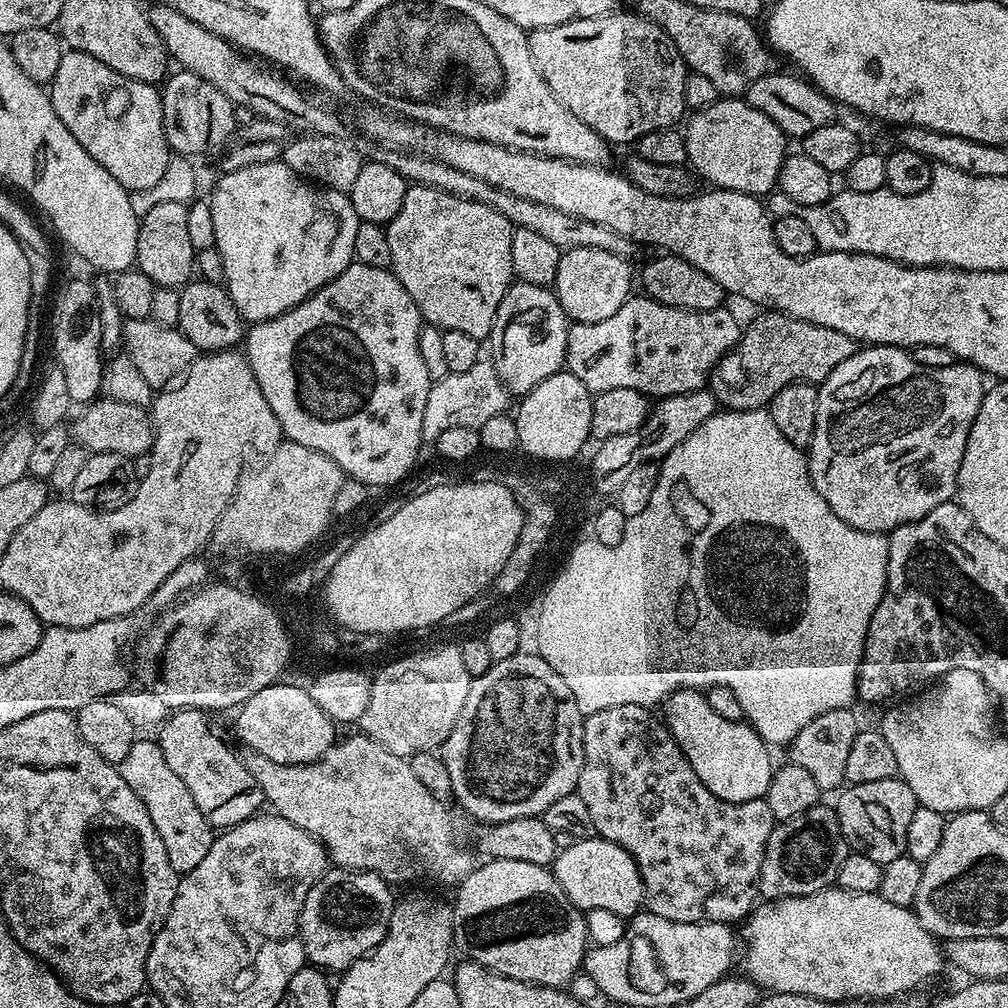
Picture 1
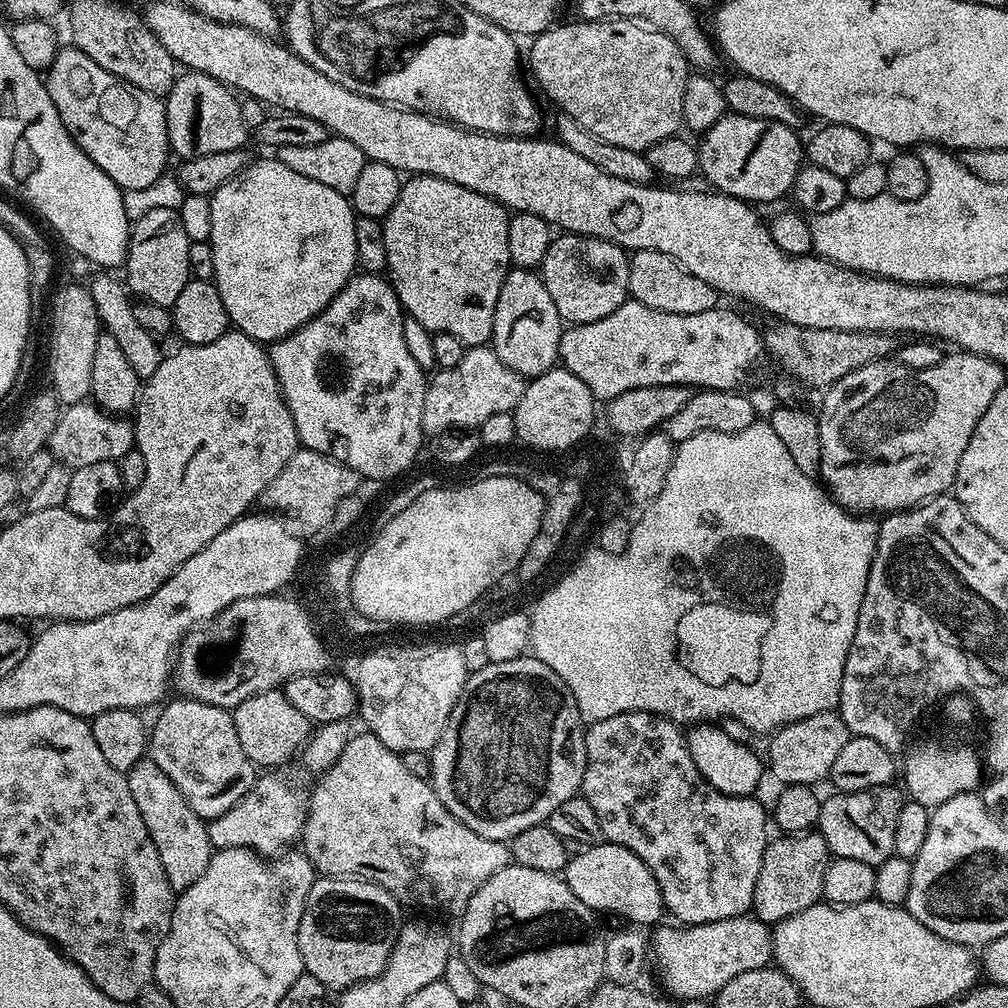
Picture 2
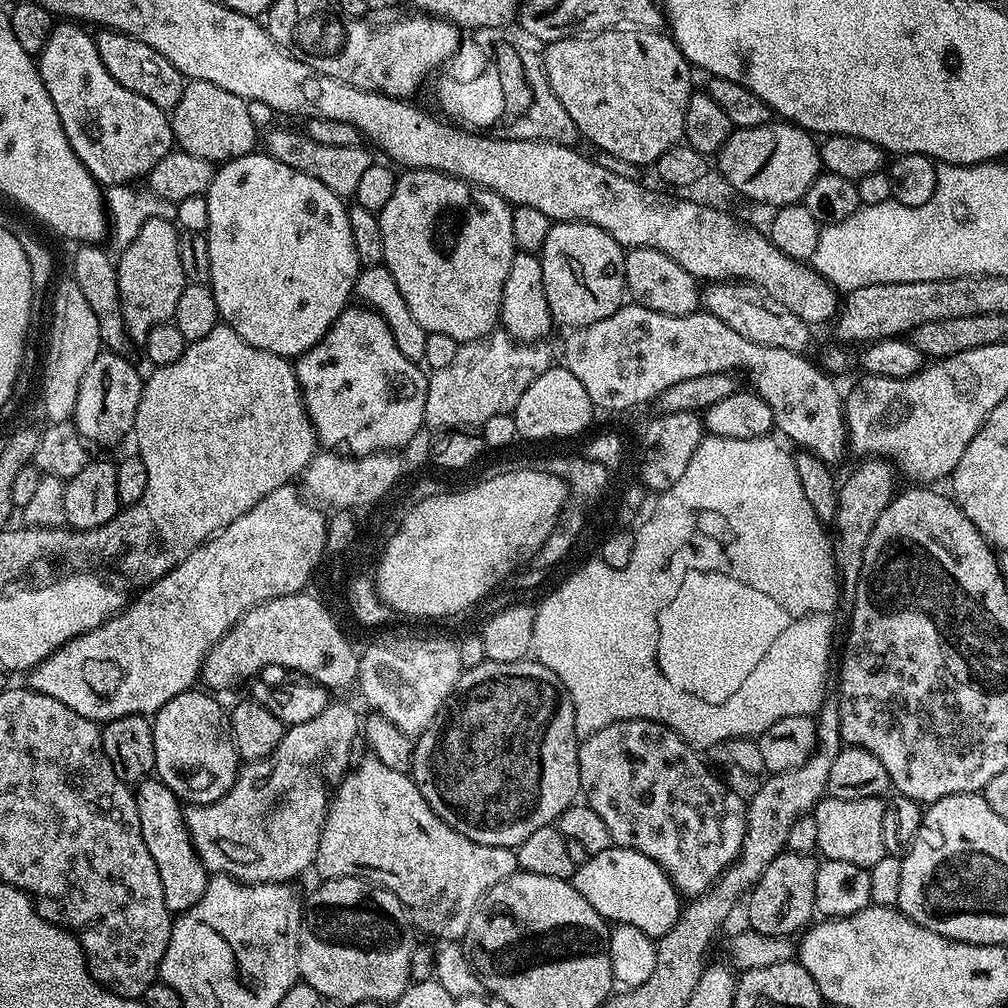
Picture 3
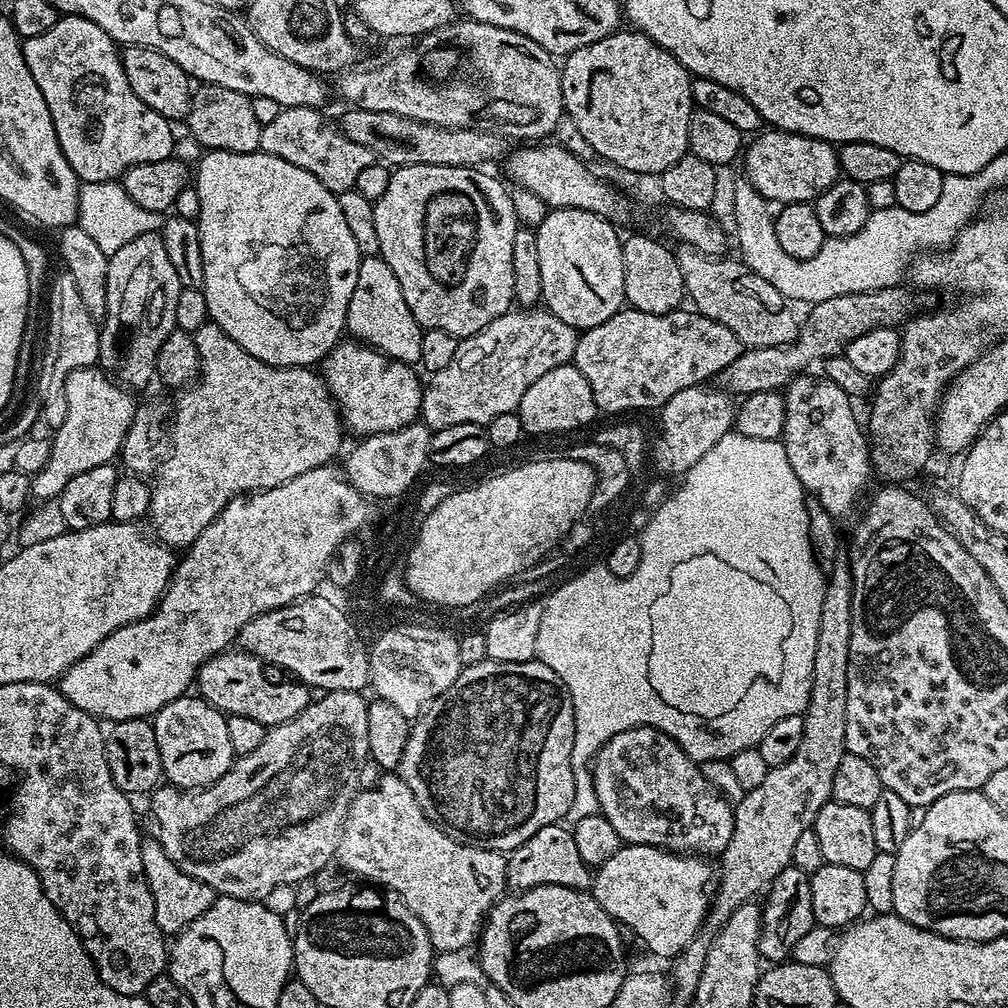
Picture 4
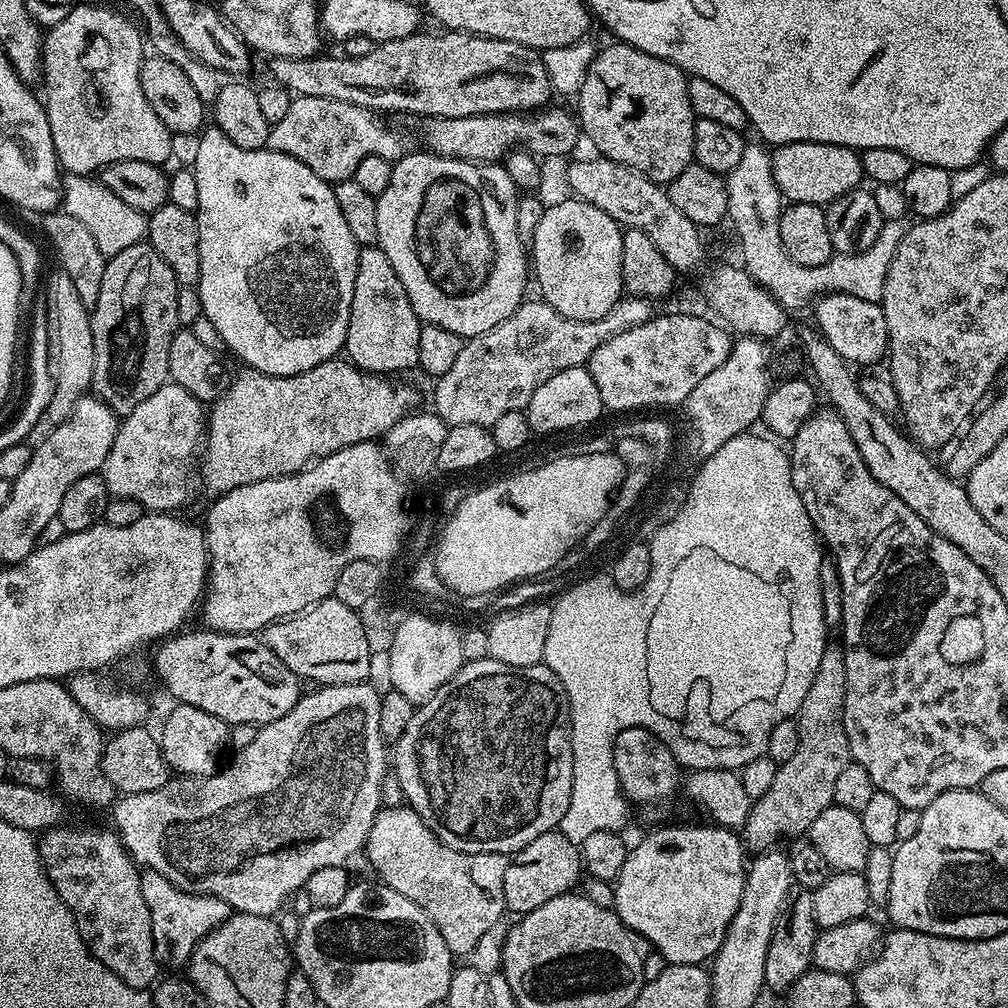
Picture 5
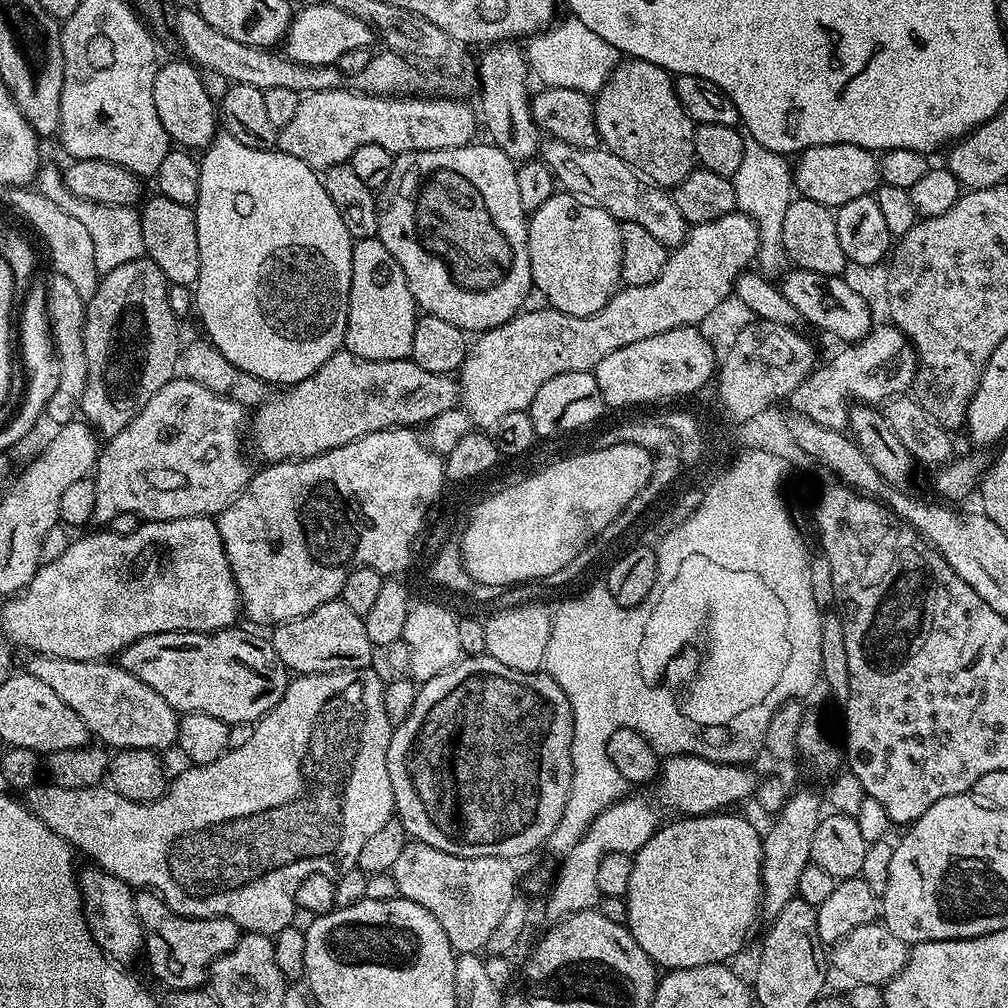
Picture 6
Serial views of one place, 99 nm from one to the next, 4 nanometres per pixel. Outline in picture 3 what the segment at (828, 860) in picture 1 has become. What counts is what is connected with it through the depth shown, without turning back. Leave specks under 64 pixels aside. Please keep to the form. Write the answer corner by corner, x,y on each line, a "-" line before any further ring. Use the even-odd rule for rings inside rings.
787,850
781,852
778,858
774,858
774,862
770,862
770,866
766,866
762,878
746,897
746,905
748,904
747,927
760,935
791,938
801,930
807,929
813,919
811,916
814,916
816,912
814,874
817,863
815,855

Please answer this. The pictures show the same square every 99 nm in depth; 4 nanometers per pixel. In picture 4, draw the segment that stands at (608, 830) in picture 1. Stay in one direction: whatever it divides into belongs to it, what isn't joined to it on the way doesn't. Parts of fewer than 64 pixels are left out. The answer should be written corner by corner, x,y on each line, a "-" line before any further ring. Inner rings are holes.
641,727
622,730
622,734
614,734
614,738
598,750
592,761
592,785
598,794
599,815
605,816
610,826
618,830
624,844
645,844
701,858
719,857
730,842
730,834
734,834
734,808
700,768
703,767
662,730

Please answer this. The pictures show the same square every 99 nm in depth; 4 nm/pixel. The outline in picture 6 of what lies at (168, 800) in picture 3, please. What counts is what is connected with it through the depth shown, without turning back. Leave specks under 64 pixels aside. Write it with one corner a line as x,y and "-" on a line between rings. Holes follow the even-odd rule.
140,890
135,893
136,913
140,929
144,932
144,948
152,972
165,985
165,989
204,988
210,980
210,969
216,959
240,941
242,930
230,918
198,918
180,916
155,892

